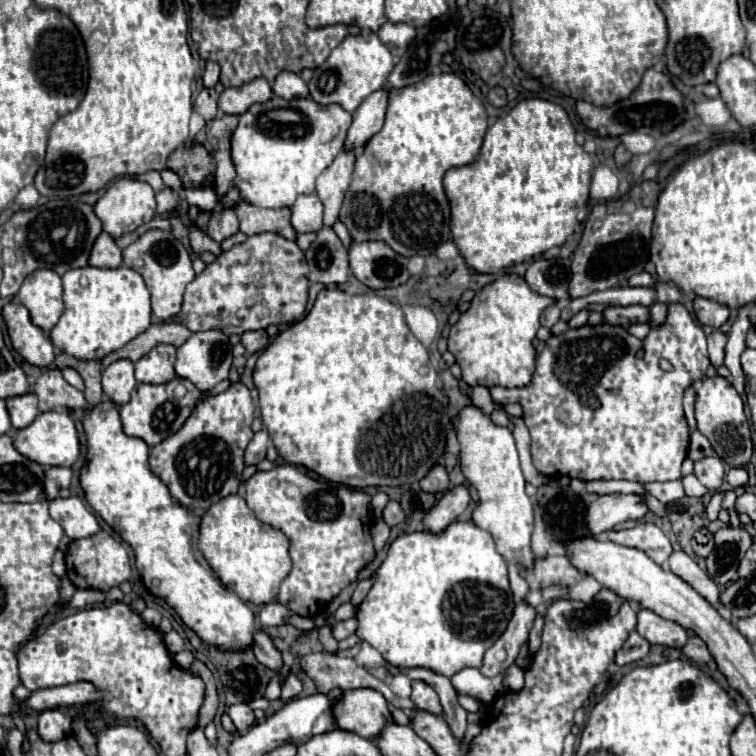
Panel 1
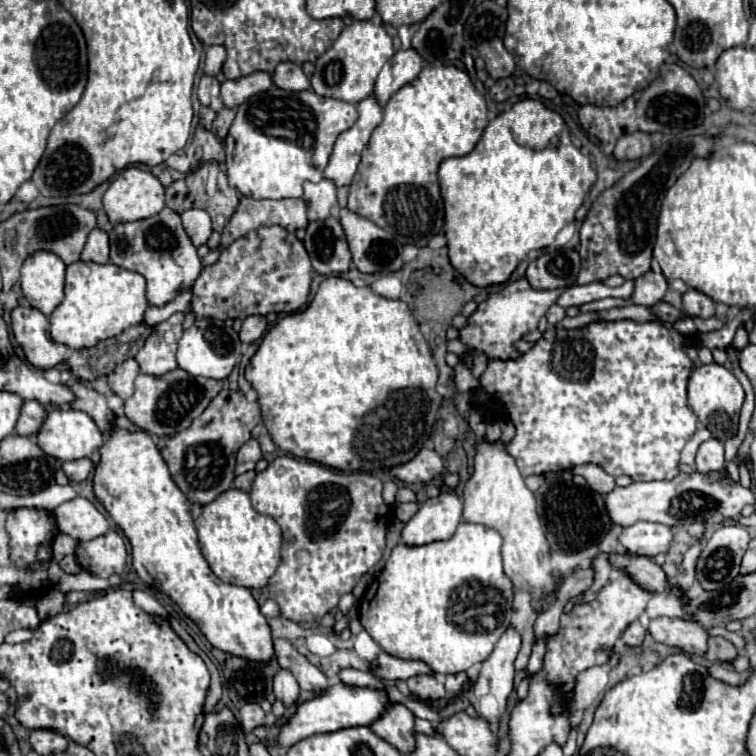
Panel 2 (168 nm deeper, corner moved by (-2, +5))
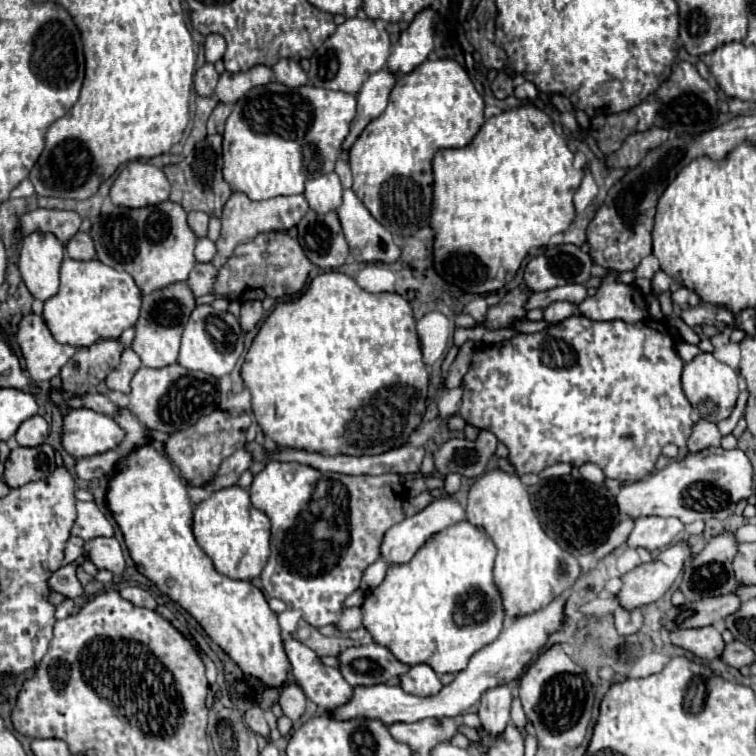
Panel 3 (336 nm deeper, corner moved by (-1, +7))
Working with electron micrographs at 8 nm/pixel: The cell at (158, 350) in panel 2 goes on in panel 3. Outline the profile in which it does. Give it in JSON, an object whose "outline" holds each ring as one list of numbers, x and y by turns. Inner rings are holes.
{"outline":[[178,281,174,285,168,285,166,289,158,289,148,295,142,295,142,309,140,309,140,319,134,325,136,335,132,341,132,349,142,359,144,367,158,369,158,367,176,363,180,335,182,335,194,307,196,307,196,297,184,281]]}

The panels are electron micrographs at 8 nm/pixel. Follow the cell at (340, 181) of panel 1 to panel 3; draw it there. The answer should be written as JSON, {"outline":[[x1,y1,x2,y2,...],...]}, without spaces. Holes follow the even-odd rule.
{"outline":[[384,67,378,73,372,73,368,81,362,85,358,93,358,113,356,113,356,119,352,121,350,135,342,145,344,151,348,151,358,139,358,135,362,133,362,129,386,109,394,83,396,83,396,75]]}

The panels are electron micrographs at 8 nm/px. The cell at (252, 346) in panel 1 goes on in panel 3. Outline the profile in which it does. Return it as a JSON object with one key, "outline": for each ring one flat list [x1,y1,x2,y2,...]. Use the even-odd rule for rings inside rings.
{"outline":[[246,301,240,309,240,325,244,331,250,331,262,319,262,303,260,301]]}

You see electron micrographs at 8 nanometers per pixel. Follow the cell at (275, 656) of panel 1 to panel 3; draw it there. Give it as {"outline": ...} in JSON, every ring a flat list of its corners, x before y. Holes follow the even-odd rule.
{"outline":[[296,639,286,641,284,647,292,665,292,675,320,711,332,711,350,701,354,687,346,683,338,669,326,667,310,647]]}

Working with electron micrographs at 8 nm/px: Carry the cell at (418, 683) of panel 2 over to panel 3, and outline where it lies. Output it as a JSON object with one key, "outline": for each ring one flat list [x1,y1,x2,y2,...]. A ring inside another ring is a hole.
{"outline":[[412,665,408,673,400,677,400,687,412,695,434,695,442,689,438,675,428,665]]}

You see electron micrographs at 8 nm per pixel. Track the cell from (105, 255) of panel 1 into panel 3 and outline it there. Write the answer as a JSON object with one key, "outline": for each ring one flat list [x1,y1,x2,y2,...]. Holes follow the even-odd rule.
{"outline":[[76,233,68,243,66,243,66,253,70,259,78,259,78,261,88,261,96,257,94,251,94,243,90,239,88,233]]}

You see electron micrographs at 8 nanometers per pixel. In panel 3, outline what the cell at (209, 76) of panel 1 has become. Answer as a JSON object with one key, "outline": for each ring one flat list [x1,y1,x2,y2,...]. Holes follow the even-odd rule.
{"outline":[[218,33,206,35,204,51,206,51,206,61,208,63,216,63,218,59,222,59,222,55,226,53,226,41,224,41,224,37,218,35]]}

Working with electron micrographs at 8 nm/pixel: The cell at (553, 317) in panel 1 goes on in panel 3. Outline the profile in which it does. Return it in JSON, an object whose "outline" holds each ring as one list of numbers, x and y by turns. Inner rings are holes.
{"outline":[[554,303,544,309,544,321,546,323,560,323,566,317,572,317,578,313,578,307,574,303]]}

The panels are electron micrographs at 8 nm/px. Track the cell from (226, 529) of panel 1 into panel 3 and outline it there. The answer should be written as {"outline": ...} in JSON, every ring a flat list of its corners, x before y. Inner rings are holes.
{"outline":[[238,485,214,491,194,507,194,537,212,559,216,571,232,579,250,581,258,577,270,555,270,519,254,509,248,491]]}

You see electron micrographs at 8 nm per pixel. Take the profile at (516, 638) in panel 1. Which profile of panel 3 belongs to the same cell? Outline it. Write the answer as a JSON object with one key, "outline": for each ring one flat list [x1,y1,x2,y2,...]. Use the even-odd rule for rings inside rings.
{"outline":[[496,687,484,693,478,707,478,717,488,737,500,737,504,733,510,721,510,703,512,695,508,687]]}

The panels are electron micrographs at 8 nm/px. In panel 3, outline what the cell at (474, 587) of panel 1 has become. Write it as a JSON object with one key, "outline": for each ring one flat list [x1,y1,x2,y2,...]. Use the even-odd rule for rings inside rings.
{"outline":[[468,521,454,523,430,537,418,553,406,565,394,565,388,569,384,583,368,591,362,603,364,627,370,631,374,641,394,653,404,665,430,665,438,675,462,671,470,657,484,645,492,643,504,621,504,609,500,593,492,581,496,547,482,527]]}

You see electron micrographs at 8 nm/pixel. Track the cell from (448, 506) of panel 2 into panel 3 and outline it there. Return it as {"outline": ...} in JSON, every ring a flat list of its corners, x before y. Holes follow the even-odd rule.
{"outline":[[440,497,436,499,434,503,430,503,424,511,416,513,414,517,408,517,404,519,402,523,390,527,386,533,384,533,384,539,382,539,382,545,380,545,380,557,378,561,374,561,374,565,368,565,364,569,364,575,362,575,362,591,370,591,374,587,378,587,384,577,386,577,386,571,390,565,402,565,402,563,408,563,414,553,424,545,424,541,428,537,432,537,434,533,458,523,458,521,464,521,466,519,466,511,464,507,454,499,454,497]]}

